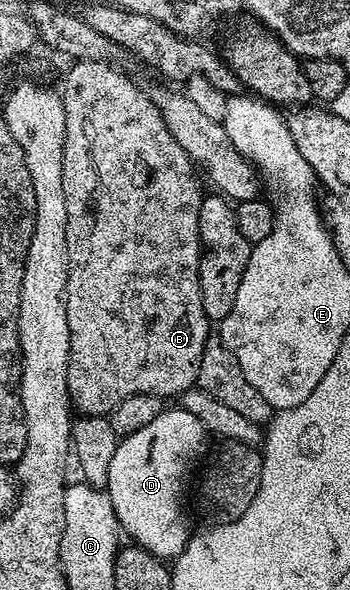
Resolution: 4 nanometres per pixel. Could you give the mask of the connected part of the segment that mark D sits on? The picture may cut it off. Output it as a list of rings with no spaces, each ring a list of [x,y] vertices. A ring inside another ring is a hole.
[[[169,406],[163,414],[159,414],[159,418],[143,426],[143,430],[120,437],[115,458],[111,458],[107,491],[111,506],[115,506],[122,533],[126,537],[129,535],[136,547],[145,548],[166,562],[172,561],[184,550],[191,535],[189,520],[185,517],[185,491],[189,488],[189,479],[197,468],[197,462],[205,452],[205,439],[205,427],[199,418],[195,418],[195,414],[187,414],[187,410],[180,406]]]

